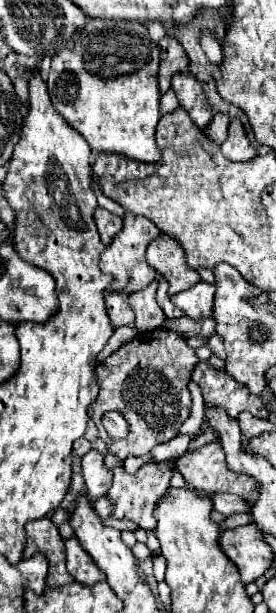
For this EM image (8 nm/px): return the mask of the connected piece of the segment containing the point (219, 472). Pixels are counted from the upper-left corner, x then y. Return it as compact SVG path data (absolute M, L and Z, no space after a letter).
M217 441L203 445L193 453L181 455L175 465L187 485L193 489L205 489L207 493L235 493L245 497L249 503L255 503L259 495L253 479L229 471L225 453Z

